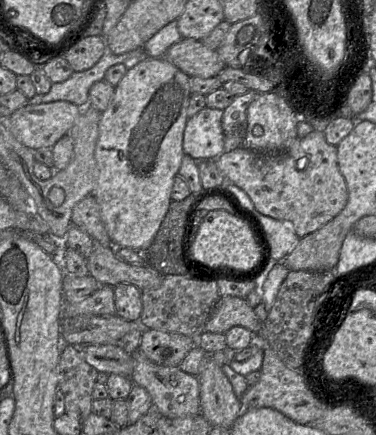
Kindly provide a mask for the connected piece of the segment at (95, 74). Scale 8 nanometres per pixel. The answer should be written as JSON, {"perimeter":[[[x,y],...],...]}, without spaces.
{"perimeter":[[[107,45],[101,59],[90,69],[82,72],[74,72],[66,81],[52,83],[48,93],[38,96],[40,102],[50,103],[55,101],[67,101],[80,108],[89,105],[89,91],[93,84],[104,80],[106,71],[116,65],[123,63],[130,68],[146,56],[143,48],[116,55],[112,53]]]}

